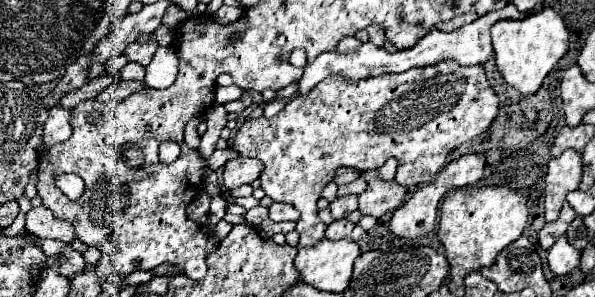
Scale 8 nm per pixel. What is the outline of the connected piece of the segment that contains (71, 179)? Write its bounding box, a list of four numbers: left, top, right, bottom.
[54,174,84,200]

